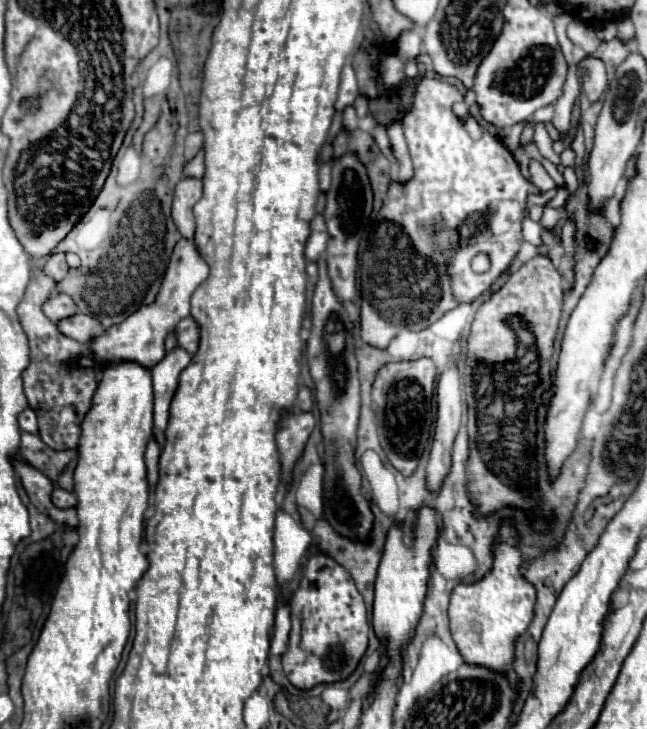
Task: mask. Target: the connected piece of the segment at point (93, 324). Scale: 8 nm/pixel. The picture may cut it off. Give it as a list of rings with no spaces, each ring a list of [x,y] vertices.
[[[73,314],[67,320],[59,320],[57,328],[65,336],[71,336],[73,340],[79,340],[81,344],[87,344],[97,334],[99,322],[93,316],[87,316],[87,314]]]

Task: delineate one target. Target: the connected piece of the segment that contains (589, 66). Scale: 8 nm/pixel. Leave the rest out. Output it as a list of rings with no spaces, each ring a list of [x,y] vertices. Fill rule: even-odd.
[[[583,58],[581,66],[583,66],[583,72],[585,72],[583,90],[585,90],[587,98],[589,98],[589,102],[597,102],[601,98],[601,94],[607,90],[605,66],[597,58]]]

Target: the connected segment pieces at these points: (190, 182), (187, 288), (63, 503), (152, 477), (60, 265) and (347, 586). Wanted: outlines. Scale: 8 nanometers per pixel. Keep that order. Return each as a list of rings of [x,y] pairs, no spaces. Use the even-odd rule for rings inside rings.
[[[183,176],[175,186],[175,200],[173,200],[173,220],[179,232],[185,238],[193,238],[195,232],[195,216],[193,206],[201,198],[203,182],[199,178]]]
[[[179,240],[179,244],[173,250],[165,280],[161,284],[161,290],[151,306],[139,308],[135,314],[131,314],[121,324],[115,324],[103,332],[103,336],[95,336],[95,344],[89,344],[91,356],[83,356],[79,364],[91,364],[91,368],[103,368],[113,362],[137,362],[145,368],[153,368],[163,360],[165,356],[165,336],[175,328],[175,324],[189,316],[191,312],[191,296],[195,288],[209,276],[207,262],[203,256],[199,256],[199,250],[195,248],[195,240]]]
[[[53,488],[53,494],[51,494],[51,502],[57,506],[57,508],[69,508],[69,506],[75,506],[77,504],[77,498],[71,494],[71,492],[67,492],[67,490],[63,490],[63,488]]]
[[[151,438],[149,446],[147,446],[147,454],[145,454],[145,464],[147,464],[147,480],[149,480],[149,486],[153,490],[155,482],[157,482],[157,460],[159,460],[159,444],[155,438]]]
[[[63,252],[51,254],[51,256],[47,258],[45,266],[43,266],[43,272],[49,274],[51,278],[55,278],[55,282],[61,282],[61,280],[65,278],[67,270],[69,270],[69,266],[67,266],[67,262],[65,262],[65,254],[63,254]]]
[[[313,554],[303,578],[289,602],[291,608],[291,644],[283,654],[283,670],[289,682],[301,690],[315,684],[345,680],[359,664],[367,650],[367,608],[363,596],[355,588],[351,574],[333,558]]]

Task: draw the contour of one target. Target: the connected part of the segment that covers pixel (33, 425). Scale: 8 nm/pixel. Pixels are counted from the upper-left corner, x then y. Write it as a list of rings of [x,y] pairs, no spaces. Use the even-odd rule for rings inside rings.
[[[29,406],[19,414],[19,426],[25,432],[31,432],[31,434],[37,432],[37,416],[35,416],[35,412]]]

